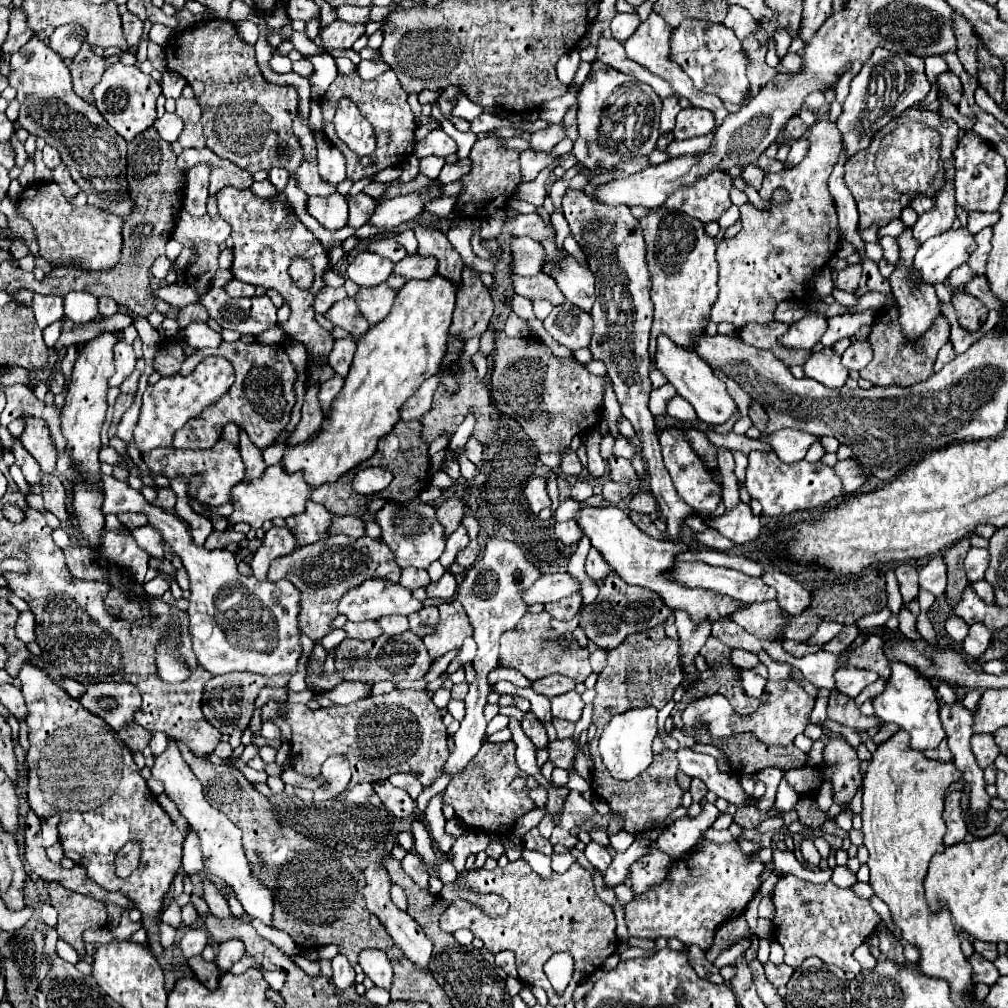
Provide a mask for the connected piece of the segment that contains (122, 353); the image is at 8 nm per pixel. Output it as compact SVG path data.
M118 341L118 345L114 345L114 375L108 379L108 387L118 387L134 369L136 365L136 355L132 345L128 345L126 341Z

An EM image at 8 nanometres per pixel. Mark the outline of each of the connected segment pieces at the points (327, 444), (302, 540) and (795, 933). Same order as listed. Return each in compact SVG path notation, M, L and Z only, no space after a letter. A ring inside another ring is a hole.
M434 275L432 279L424 281L408 281L400 291L398 297L390 309L390 313L384 317L382 323L376 323L374 327L368 329L366 335L358 339L358 349L350 367L350 373L346 377L346 383L338 397L334 399L330 407L330 415L324 417L320 431L312 437L306 439L294 447L286 447L282 455L282 469L286 473L304 473L306 483L316 489L324 483L334 483L338 477L360 465L362 461L370 459L376 453L376 445L380 437L388 435L396 421L400 419L398 409L404 405L404 401L422 385L424 379L432 377L438 373L438 365L442 365L442 353L446 353L446 337L448 337L448 327L452 323L452 313L456 305L456 291L458 283L444 281L444 277Z
M308 501L306 511L286 519L286 527L296 537L296 547L304 547L328 537L328 527L332 523L334 513L330 513L324 505Z
M782 875L772 893L772 901L776 905L774 939L786 951L786 965L798 967L808 957L820 957L844 971L860 973L860 963L852 957L852 953L876 931L882 921L870 907L868 899L858 897L852 889L842 889L832 881L814 885L794 875Z

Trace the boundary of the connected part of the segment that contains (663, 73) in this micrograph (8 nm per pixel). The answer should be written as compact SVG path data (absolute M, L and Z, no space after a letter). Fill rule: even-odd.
M652 11L650 17L638 25L638 29L634 31L634 35L632 35L630 39L626 39L624 47L626 47L626 53L628 53L628 57L630 57L632 61L640 63L640 65L646 67L650 73L654 73L654 75L658 75L658 77L670 81L670 85L672 85L682 97L686 97L694 107L704 107L704 109L712 111L714 117L716 117L716 129L718 129L718 127L722 125L722 121L726 119L726 115L728 115L724 103L718 101L718 97L714 97L714 95L710 95L710 93L702 93L700 89L696 89L696 87L692 85L690 77L682 71L682 67L680 67L676 61L670 59L670 37L672 37L672 27L670 27L658 13Z

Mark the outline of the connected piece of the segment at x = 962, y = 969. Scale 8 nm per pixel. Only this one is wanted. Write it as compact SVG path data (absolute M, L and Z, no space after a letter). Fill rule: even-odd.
M896 733L886 743L878 745L872 755L866 779L864 779L864 811L862 833L864 845L870 851L870 885L874 893L890 907L894 923L902 929L904 941L920 949L918 967L924 975L942 977L950 983L952 1001L964 1007L972 999L972 973L966 961L958 931L946 905L940 911L932 911L924 897L924 879L934 853L942 853L946 825L942 819L944 793L950 783L958 781L962 773L954 763L930 761L924 753L910 749L910 735Z

